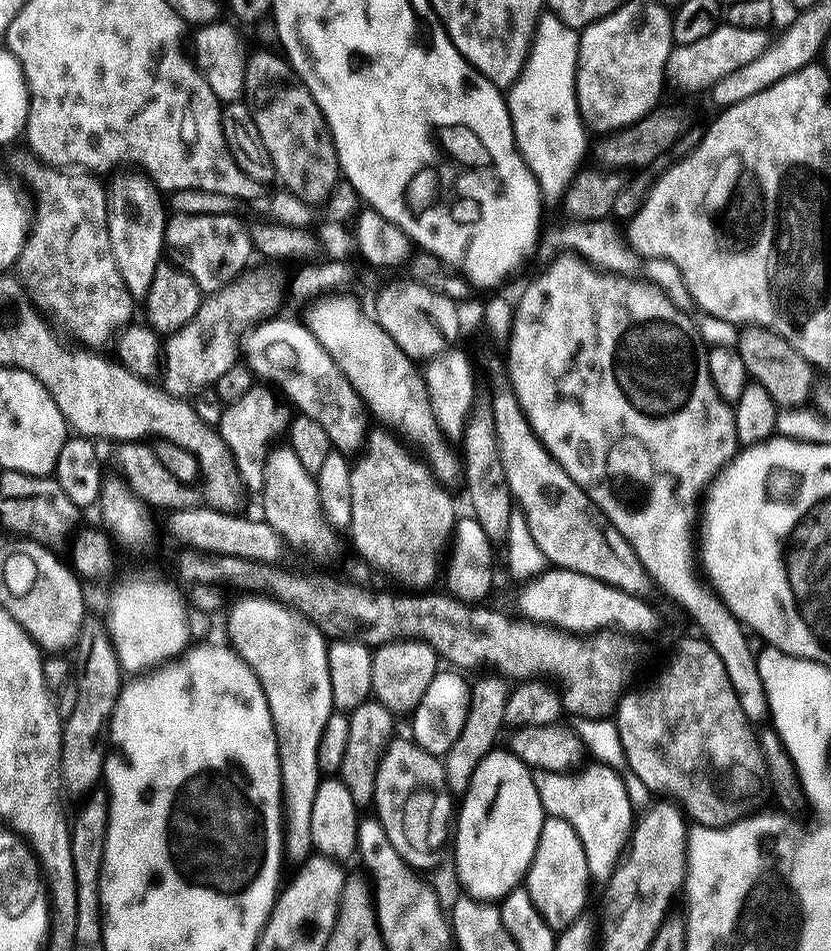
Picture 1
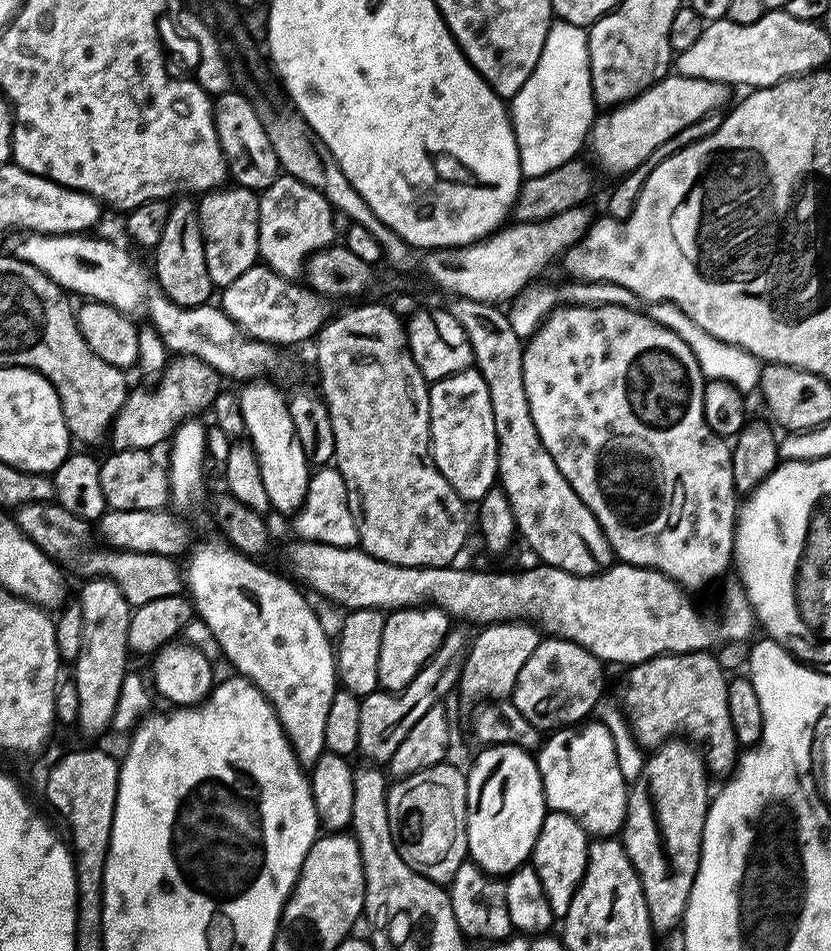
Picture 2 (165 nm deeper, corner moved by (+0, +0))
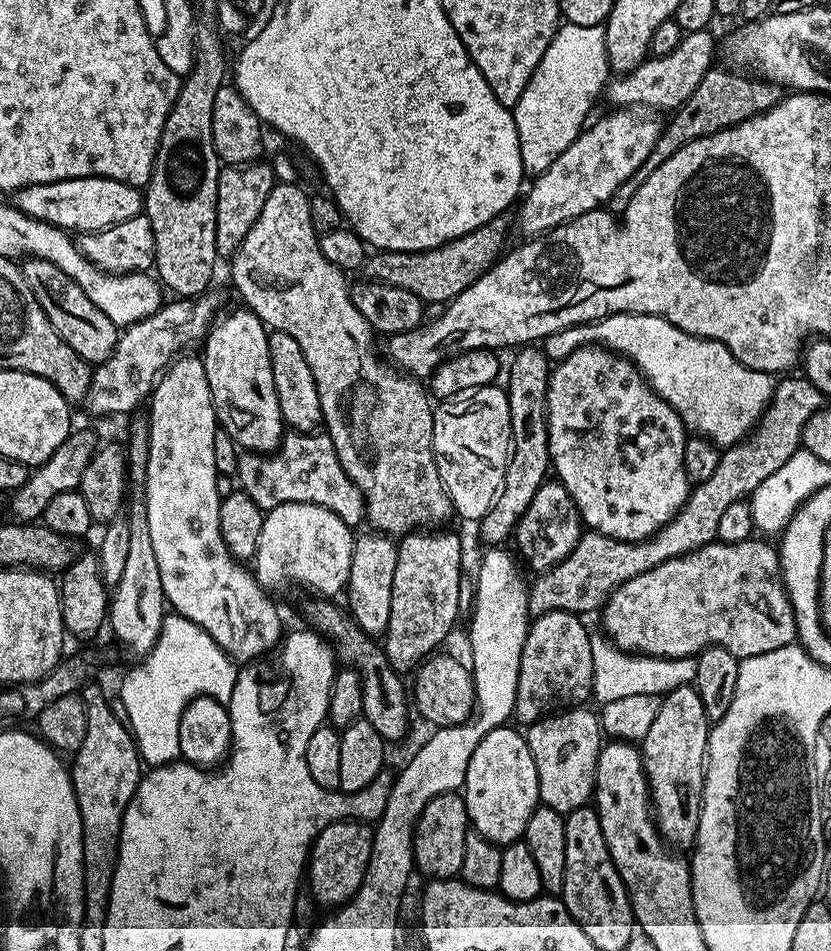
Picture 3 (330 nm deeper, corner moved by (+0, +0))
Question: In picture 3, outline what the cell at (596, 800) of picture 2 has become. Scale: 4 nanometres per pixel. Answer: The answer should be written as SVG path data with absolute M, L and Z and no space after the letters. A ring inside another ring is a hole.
M587 707L570 708L527 725L528 749L538 770L540 804L567 814L585 807L596 791L596 763L602 747L602 720Z

